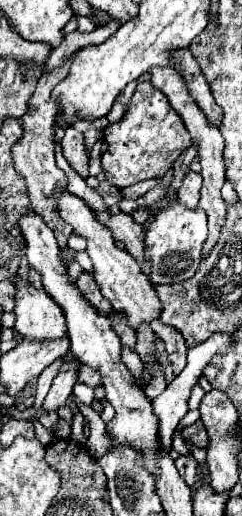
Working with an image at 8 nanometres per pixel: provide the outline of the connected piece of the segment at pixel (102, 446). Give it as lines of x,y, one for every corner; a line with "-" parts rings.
73,397
73,403
77,405
79,413
89,421
87,449
93,453
93,457
97,457
97,459
103,457
103,455
109,451
109,447
111,447
111,443
109,443
107,437
105,437
105,423
103,423
103,419
101,419
99,413
95,413
89,405
83,405
81,401
77,401
77,397

